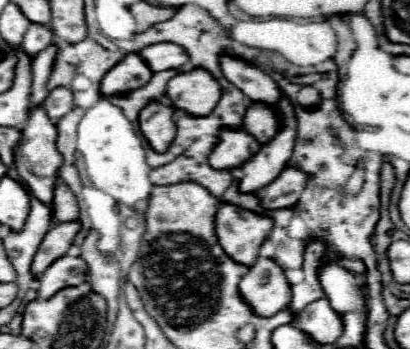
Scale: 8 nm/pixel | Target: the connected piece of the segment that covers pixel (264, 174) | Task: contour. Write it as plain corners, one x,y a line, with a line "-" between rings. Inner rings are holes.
285,96
283,108
287,108
287,132
277,132
275,140
271,140
267,148
261,146
261,150
243,166
245,176
239,180
239,192
259,192
263,186
271,184
281,174
287,160
291,160
295,144
295,116

